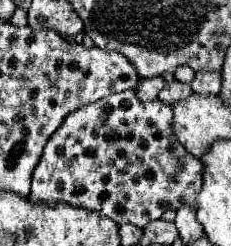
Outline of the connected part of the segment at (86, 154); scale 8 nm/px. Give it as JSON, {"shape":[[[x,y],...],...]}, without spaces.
{"shape":[[[133,90],[71,112],[43,148],[39,166],[33,170],[29,200],[47,206],[65,202],[139,228],[159,220],[165,210],[179,210],[185,204],[197,210],[203,162],[183,150],[171,134],[171,122],[171,106],[159,100],[143,104]]]}

